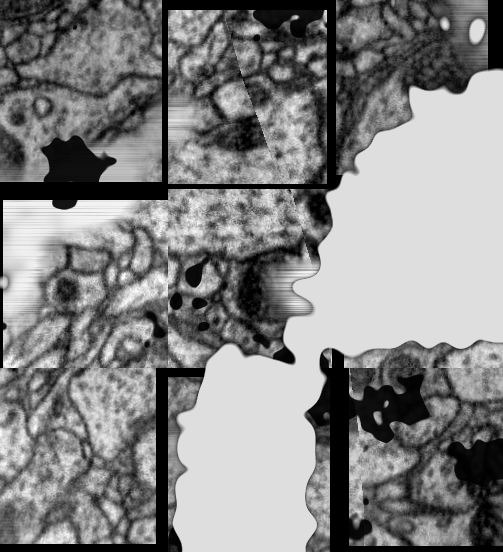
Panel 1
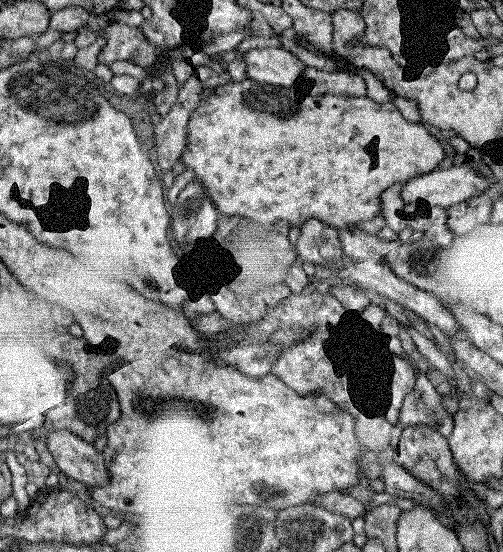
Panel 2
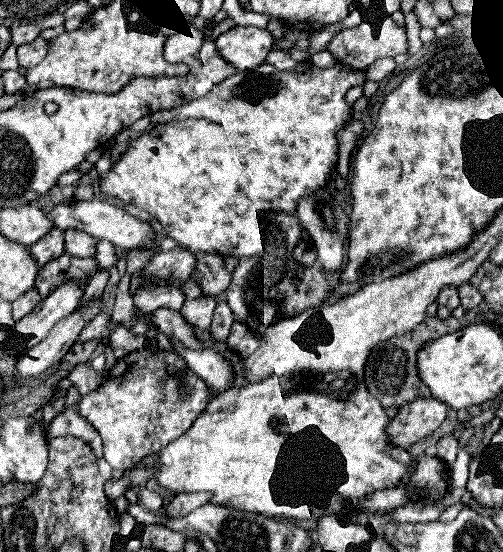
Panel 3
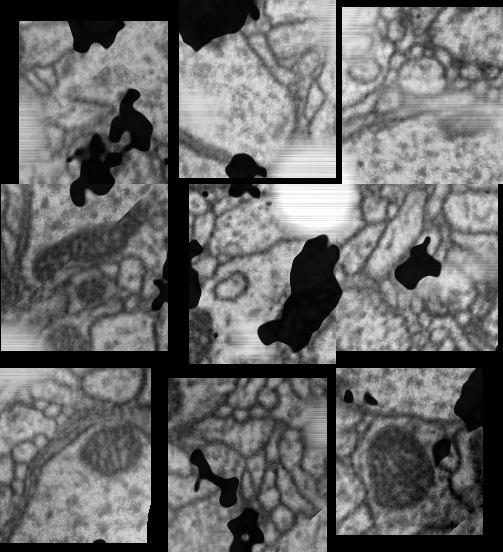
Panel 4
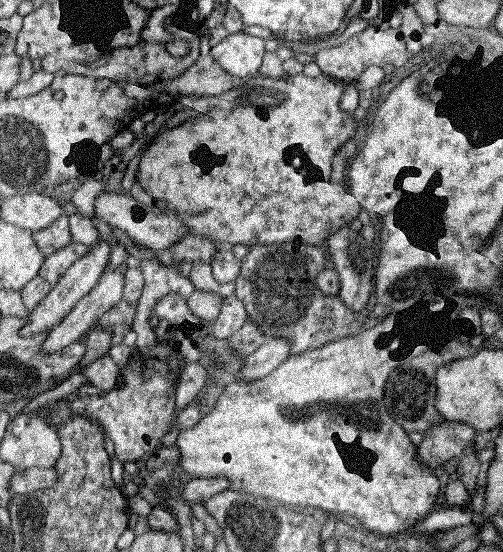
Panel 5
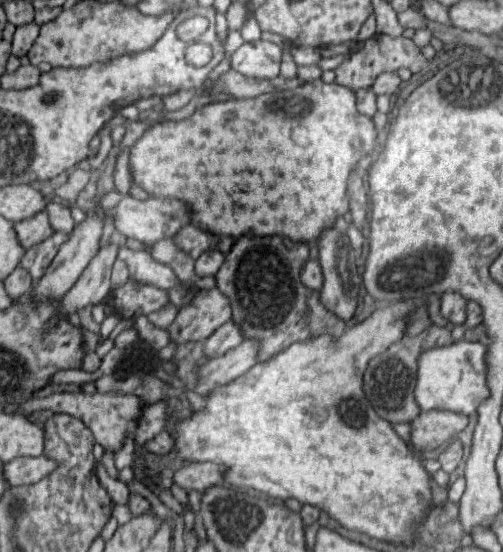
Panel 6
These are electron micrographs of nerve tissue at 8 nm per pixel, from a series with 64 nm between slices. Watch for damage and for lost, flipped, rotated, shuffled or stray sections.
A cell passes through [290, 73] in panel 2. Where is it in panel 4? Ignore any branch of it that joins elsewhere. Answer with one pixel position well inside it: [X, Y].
[420, 77]

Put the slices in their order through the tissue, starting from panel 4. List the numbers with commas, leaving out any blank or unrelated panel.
4, 6, 5, 3, 1, 2

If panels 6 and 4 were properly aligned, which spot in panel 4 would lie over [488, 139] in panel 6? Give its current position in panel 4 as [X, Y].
[124, 509]

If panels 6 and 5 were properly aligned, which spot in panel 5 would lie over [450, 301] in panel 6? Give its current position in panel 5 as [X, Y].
[466, 309]

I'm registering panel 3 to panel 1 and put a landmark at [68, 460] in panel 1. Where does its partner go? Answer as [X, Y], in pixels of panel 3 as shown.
[83, 468]

